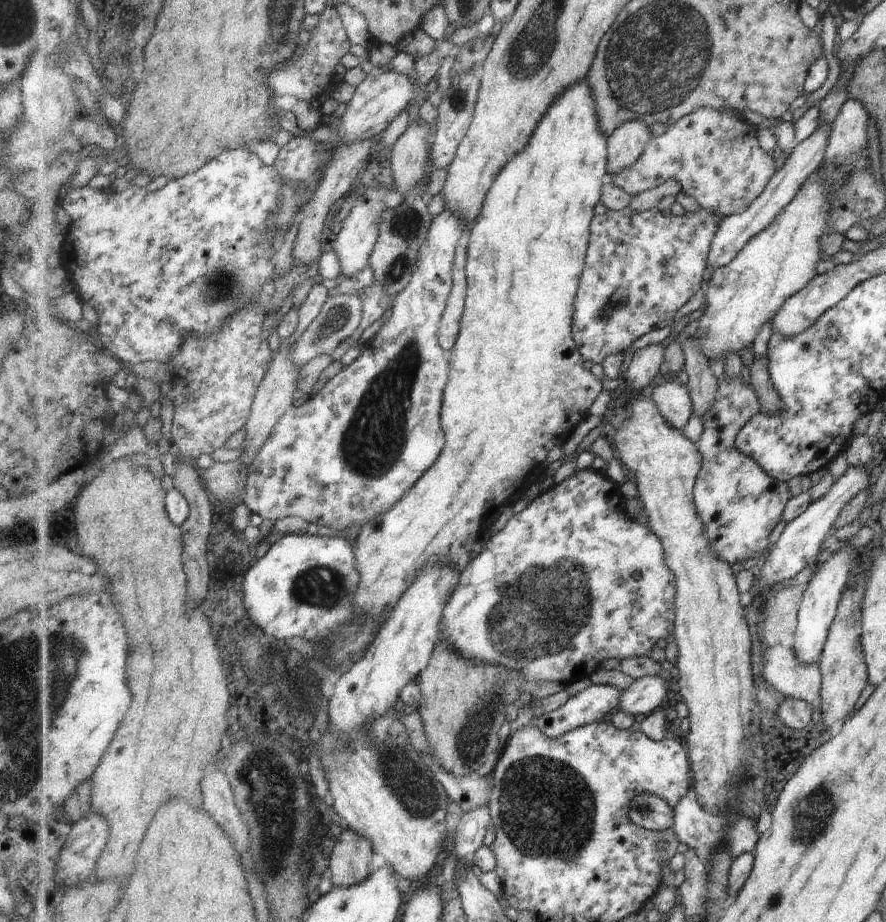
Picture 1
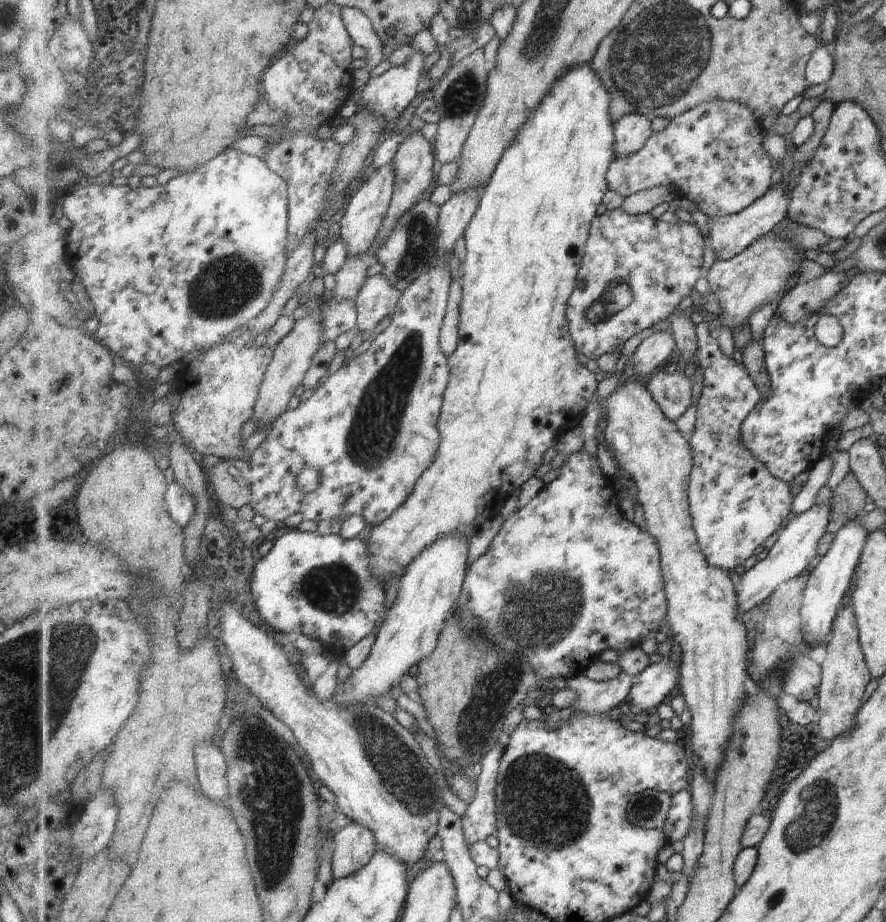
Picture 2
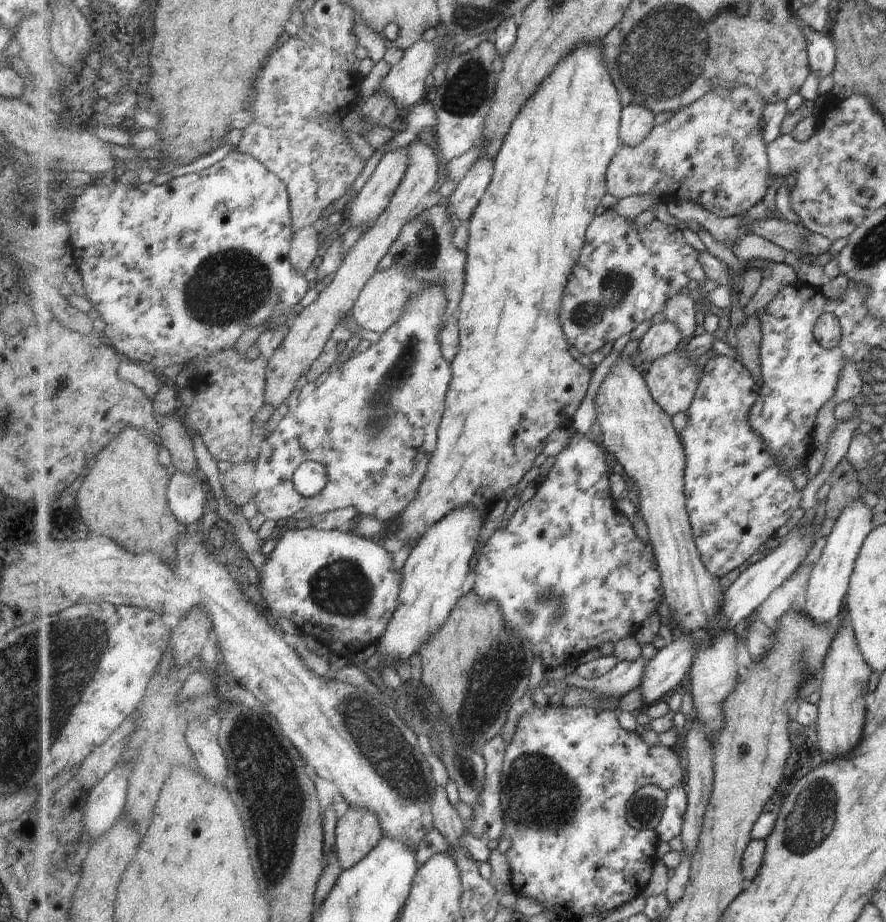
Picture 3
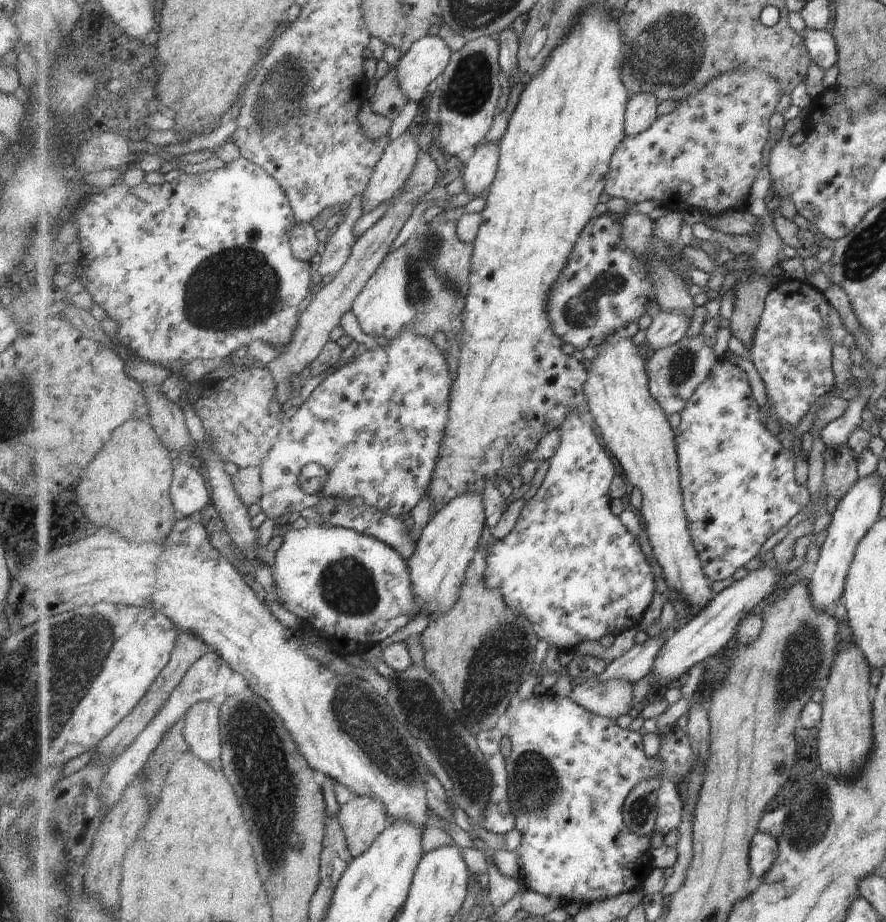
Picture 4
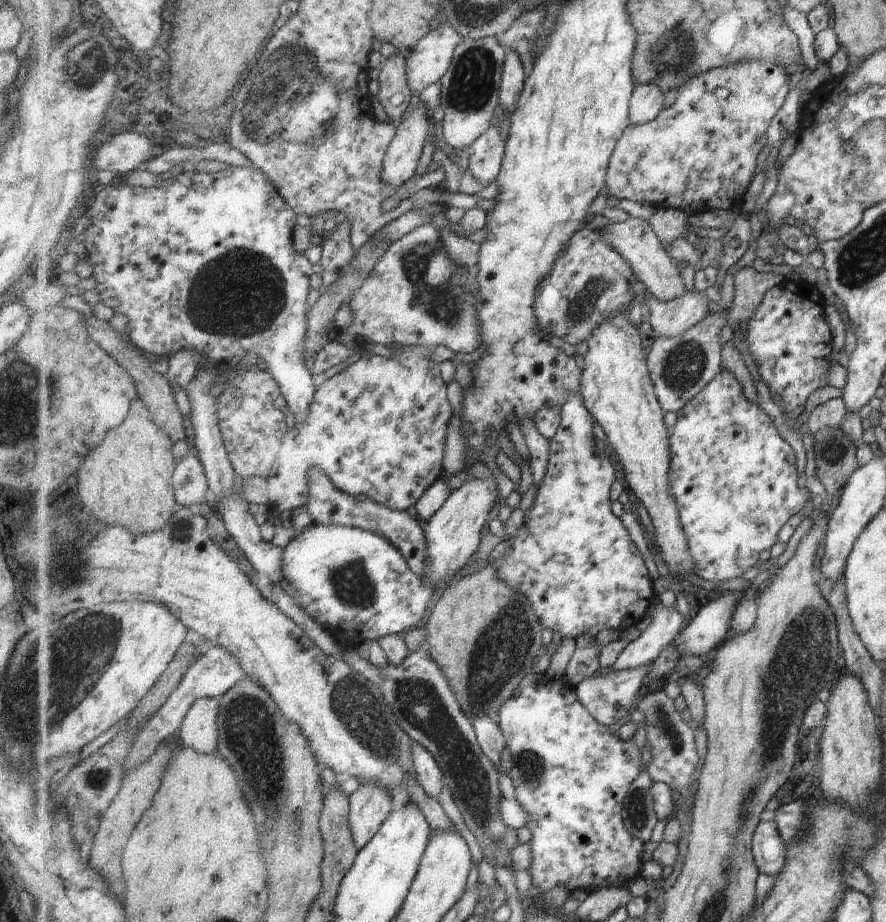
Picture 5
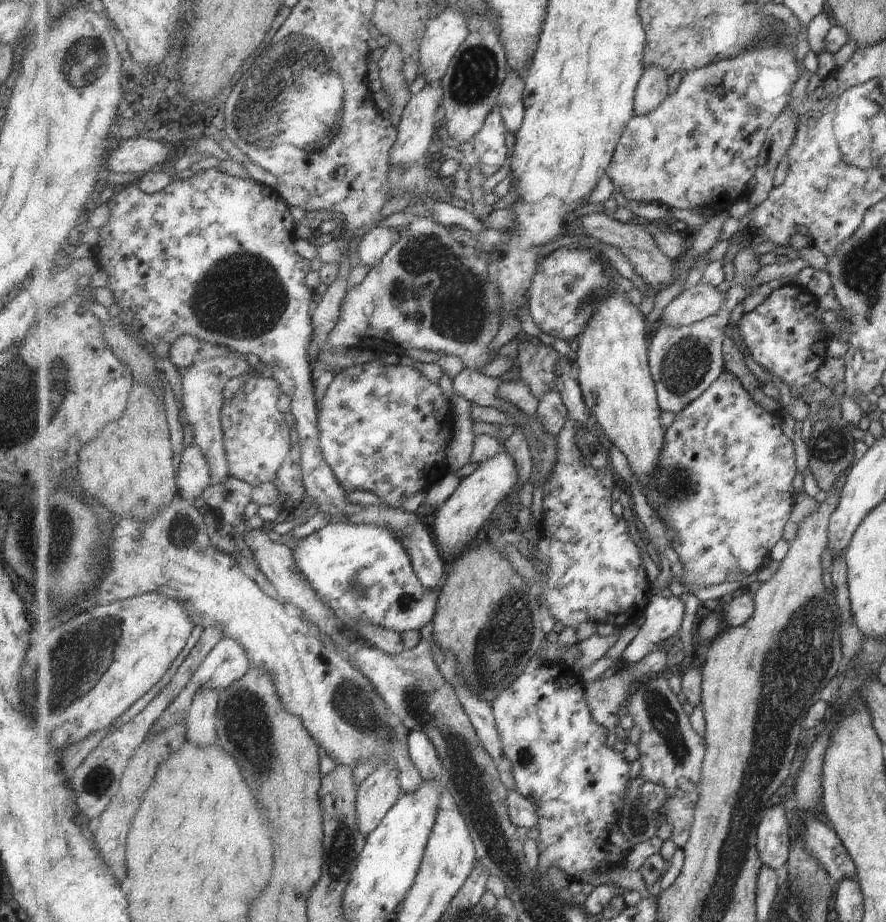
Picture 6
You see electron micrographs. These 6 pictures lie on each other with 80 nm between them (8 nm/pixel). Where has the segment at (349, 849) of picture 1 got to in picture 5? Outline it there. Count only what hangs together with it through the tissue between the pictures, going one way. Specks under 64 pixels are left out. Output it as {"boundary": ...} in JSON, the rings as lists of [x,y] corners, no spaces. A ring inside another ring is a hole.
{"boundary":[[[370,783],[361,785],[349,796],[349,822],[357,848],[365,848],[391,816],[393,794],[384,787]]]}

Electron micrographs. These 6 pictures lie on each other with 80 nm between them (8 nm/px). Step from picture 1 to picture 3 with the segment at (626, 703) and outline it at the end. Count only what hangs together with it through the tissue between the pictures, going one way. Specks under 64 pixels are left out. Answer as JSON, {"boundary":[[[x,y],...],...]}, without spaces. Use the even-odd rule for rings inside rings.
{"boundary":[[[684,633],[676,641],[658,651],[648,662],[640,684],[640,694],[645,706],[669,696],[677,686],[684,686],[688,670],[696,655],[696,647],[690,635]]]}

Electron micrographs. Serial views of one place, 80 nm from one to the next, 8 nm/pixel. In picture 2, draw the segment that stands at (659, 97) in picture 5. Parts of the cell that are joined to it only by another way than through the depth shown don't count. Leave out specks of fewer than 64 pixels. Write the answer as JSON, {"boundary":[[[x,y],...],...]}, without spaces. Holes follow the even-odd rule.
{"boundary":[[[637,112],[625,115],[614,127],[616,138],[614,160],[638,153],[654,135],[651,120]]]}

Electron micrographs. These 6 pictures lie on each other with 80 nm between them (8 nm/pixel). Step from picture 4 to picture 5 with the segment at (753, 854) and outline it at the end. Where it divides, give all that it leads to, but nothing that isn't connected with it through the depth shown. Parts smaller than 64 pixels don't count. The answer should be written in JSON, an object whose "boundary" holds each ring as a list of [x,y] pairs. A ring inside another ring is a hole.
{"boundary":[[[766,815],[760,822],[753,841],[754,858],[760,872],[777,875],[785,864],[786,841],[780,836],[772,816]]]}

